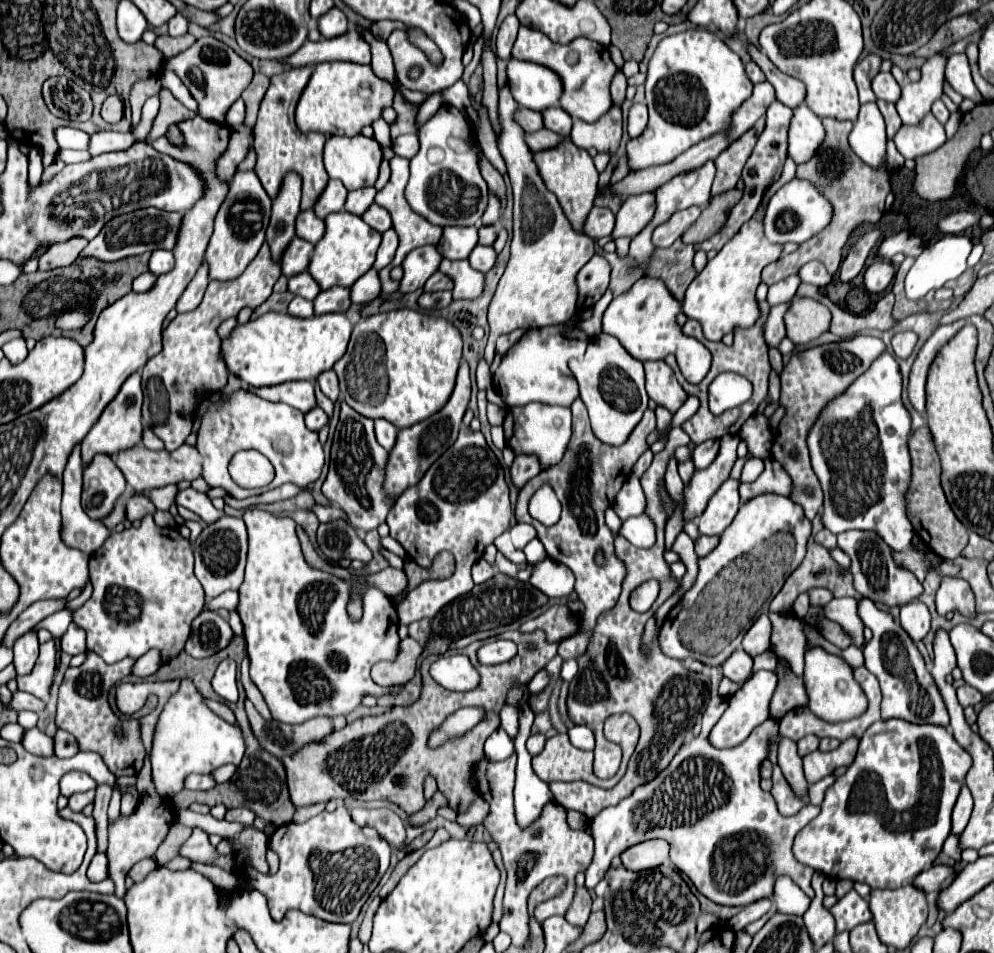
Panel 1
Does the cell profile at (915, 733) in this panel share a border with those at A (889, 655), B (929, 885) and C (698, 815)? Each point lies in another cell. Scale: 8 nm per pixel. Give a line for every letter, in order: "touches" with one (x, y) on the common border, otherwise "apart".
A: touches (914, 723)
B: touches (919, 873)
C: touches (793, 840)

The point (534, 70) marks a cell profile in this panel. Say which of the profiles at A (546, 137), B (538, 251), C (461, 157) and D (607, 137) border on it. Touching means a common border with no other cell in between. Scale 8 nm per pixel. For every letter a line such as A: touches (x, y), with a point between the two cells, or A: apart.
A: apart
B: touches (512, 97)
C: apart
D: apart

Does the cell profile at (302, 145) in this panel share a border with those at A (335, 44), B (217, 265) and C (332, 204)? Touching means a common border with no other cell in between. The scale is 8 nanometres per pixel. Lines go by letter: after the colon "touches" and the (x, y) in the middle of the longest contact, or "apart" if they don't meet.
A: touches (303, 65)
B: touches (261, 184)
C: touches (320, 193)

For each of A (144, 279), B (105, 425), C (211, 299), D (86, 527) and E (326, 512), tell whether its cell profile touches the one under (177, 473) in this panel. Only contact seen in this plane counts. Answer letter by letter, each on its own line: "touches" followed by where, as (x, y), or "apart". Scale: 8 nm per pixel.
A: apart
B: touches (126, 449)
C: touches (174, 449)
D: apart
E: apart

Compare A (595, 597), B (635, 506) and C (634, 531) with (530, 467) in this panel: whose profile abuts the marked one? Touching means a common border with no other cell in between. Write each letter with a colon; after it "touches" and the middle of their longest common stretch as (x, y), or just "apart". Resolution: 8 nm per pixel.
A: touches (530, 479)
B: apart
C: apart

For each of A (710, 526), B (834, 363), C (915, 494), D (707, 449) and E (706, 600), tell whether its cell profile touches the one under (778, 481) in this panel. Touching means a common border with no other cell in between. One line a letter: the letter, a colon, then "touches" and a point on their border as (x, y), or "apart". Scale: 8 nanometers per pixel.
A: touches (738, 492)
B: touches (787, 473)
C: apart
D: apart
E: touches (765, 493)

